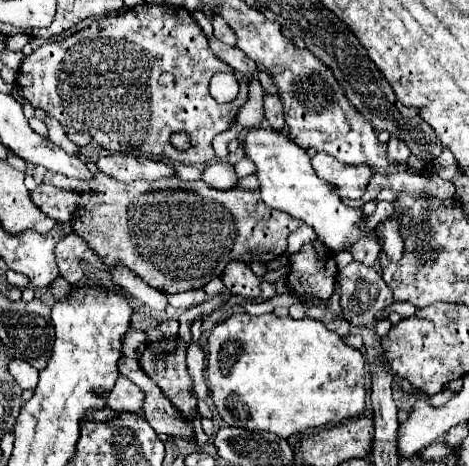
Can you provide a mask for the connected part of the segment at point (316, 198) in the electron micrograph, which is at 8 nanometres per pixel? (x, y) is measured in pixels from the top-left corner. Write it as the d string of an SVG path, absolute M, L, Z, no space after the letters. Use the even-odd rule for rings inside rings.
M253 127L247 129L245 139L241 141L241 147L245 151L245 157L255 163L255 175L259 179L259 191L261 199L267 207L285 211L297 219L303 219L307 225L311 225L317 233L317 237L333 251L341 251L345 247L351 247L357 237L361 235L377 235L383 241L383 249L391 261L399 261L403 255L403 239L399 235L399 223L397 221L385 221L379 233L367 231L359 227L361 221L361 209L351 209L341 203L337 195L331 193L329 183L321 181L309 161L309 155L303 147L293 143L293 139L285 137L283 131L273 131L265 127Z

